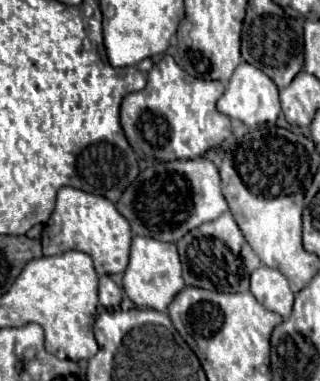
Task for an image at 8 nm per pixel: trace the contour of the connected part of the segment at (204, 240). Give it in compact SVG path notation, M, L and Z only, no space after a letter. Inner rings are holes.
M227 211L219 219L211 223L203 223L189 231L179 243L179 257L183 265L183 279L185 285L201 287L209 291L221 293L237 293L249 289L249 275L255 267L259 267L259 257L247 245L239 225L235 223L233 215Z

